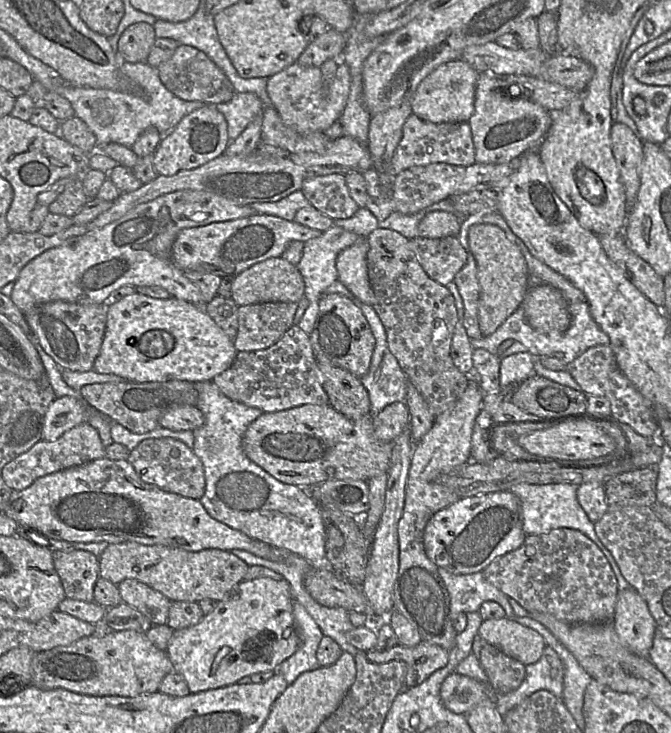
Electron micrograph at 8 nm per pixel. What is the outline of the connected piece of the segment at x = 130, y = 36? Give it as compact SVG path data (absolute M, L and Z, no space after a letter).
M144 22L130 25L119 38L118 59L128 63L146 62L156 39L152 25Z

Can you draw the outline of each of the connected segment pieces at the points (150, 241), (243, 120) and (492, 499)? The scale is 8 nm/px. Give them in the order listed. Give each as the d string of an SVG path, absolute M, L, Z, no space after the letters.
M182 190L160 196L136 206L110 224L85 233L73 243L48 249L33 258L22 268L13 282L9 297L25 313L35 305L58 300L83 305L108 304L110 294L122 286L159 286L167 290L171 296L205 309L207 303L200 289L172 261L171 250L178 233L187 228L246 218L255 214L251 205L237 205L224 197L206 191Z
M235 93L232 99L215 105L223 114L227 123L227 133L230 141L236 139L262 113L264 105L253 93Z
M496 491L463 498L438 511L423 535L427 557L456 575L482 572L493 560L519 548L526 539L519 499L510 491Z

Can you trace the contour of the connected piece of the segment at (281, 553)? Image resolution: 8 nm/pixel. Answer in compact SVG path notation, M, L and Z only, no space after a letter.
M104 457L40 477L26 489L15 491L2 513L16 521L18 525L37 530L52 539L72 543L136 542L175 547L190 552L212 548L226 551L240 549L275 562L284 562L289 554L293 554L215 520L199 499L166 492L154 484L143 482L127 459L113 460Z

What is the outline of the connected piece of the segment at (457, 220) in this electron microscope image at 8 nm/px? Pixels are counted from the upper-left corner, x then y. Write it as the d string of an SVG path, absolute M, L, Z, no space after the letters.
M431 211L427 213L418 225L418 236L423 238L445 238L457 236L462 218L447 211Z

